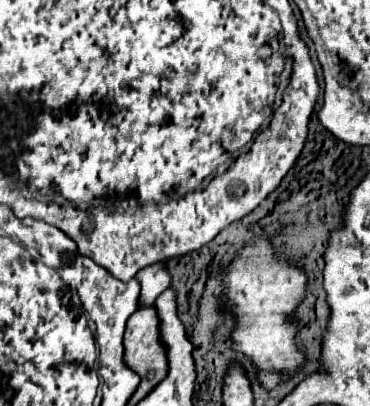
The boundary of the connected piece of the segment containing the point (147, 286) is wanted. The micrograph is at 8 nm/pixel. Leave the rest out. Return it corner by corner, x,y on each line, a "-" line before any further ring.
151,264
149,268
143,268
137,274
137,280
141,282
141,304
153,304
157,300
157,296
169,288
171,284
171,274
165,268
165,264

